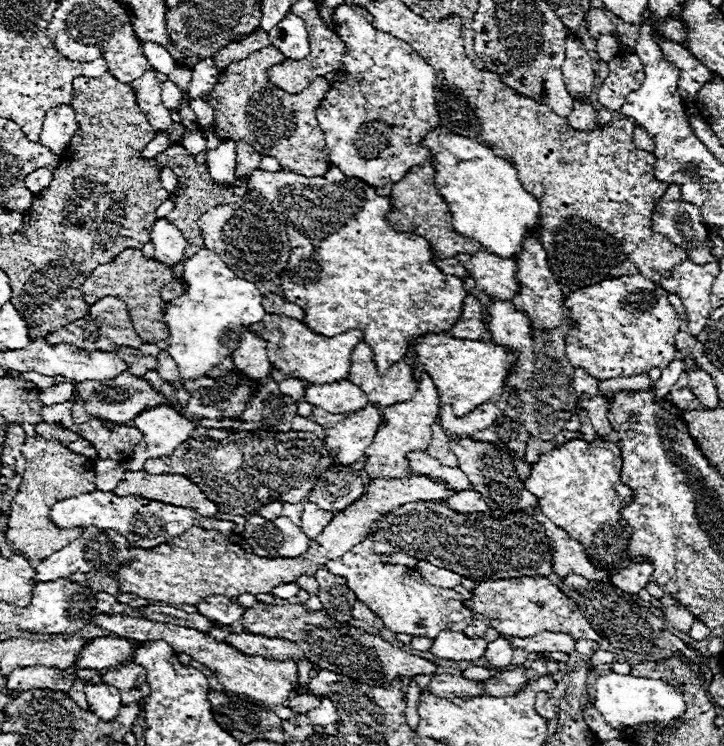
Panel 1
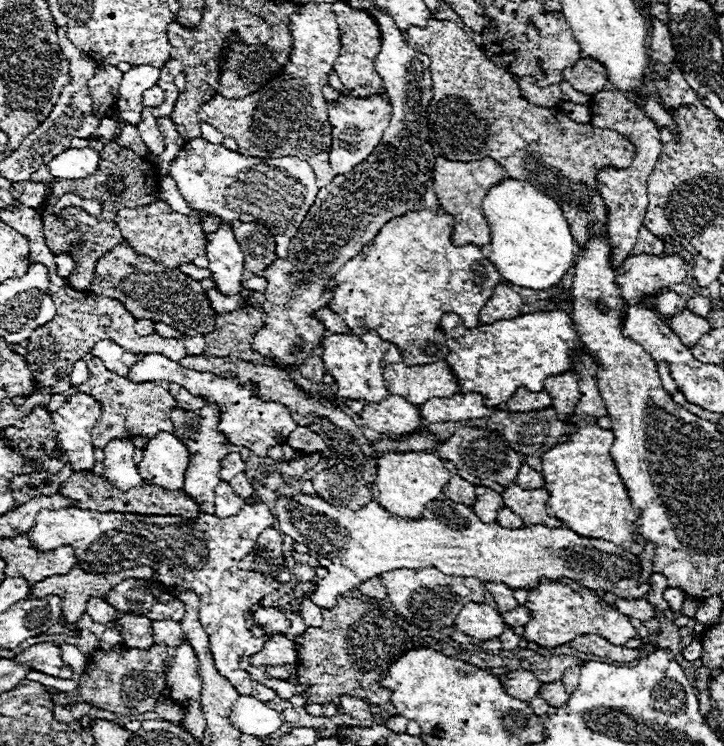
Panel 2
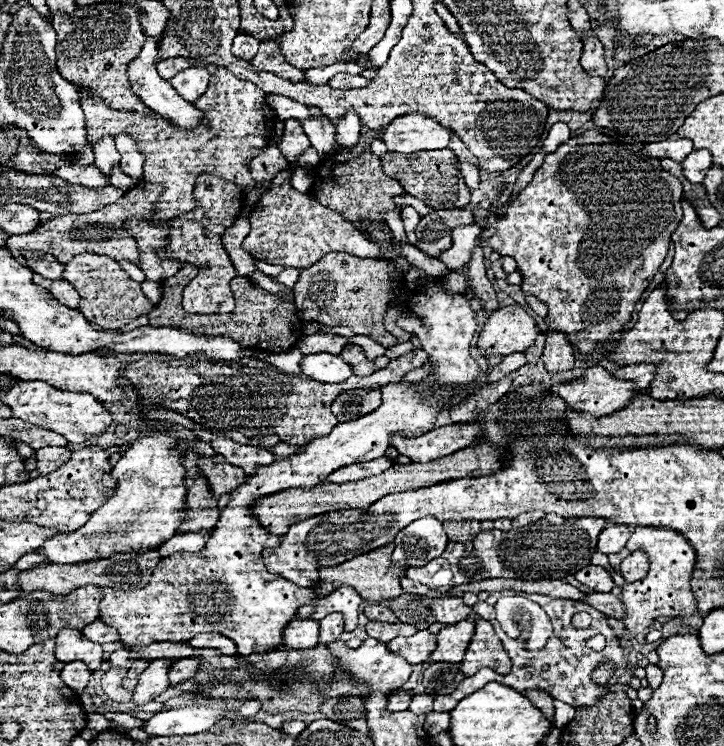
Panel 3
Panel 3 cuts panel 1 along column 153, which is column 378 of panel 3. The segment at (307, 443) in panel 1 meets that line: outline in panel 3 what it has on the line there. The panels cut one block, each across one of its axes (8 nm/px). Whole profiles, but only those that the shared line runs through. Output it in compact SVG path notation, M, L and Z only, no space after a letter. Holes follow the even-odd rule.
M378 458L374 462L356 462L350 466L342 466L340 470L334 470L334 474L328 476L328 482L352 482L352 480L362 480L374 474L382 474L384 470L388 470L388 466L392 466L392 462L388 458Z

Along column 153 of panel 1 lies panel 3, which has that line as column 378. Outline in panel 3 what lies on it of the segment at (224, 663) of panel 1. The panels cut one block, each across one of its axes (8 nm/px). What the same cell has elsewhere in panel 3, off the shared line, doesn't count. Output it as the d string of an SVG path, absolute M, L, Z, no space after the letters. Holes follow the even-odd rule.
M370 620L364 628L366 628L368 636L378 638L380 642L390 642L390 638L396 638L398 634L416 634L416 632L418 632L412 624L404 624L404 622L386 624L386 622L376 622L376 620Z

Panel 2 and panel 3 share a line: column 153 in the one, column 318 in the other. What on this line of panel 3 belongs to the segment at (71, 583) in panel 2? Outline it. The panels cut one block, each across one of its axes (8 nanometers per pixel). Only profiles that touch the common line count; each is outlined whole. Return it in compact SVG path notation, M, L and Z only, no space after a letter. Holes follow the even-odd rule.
M386 544L386 546L380 546L378 550L370 550L368 554L356 556L356 558L344 562L344 564L320 568L320 570L318 570L320 582L332 582L334 586L344 586L344 584L346 584L346 586L352 586L352 588L356 588L356 592L358 592L364 600L374 600L374 602L378 602L378 600L398 598L398 596L402 596L400 578L402 578L404 566L392 562L392 550L394 550L394 544Z

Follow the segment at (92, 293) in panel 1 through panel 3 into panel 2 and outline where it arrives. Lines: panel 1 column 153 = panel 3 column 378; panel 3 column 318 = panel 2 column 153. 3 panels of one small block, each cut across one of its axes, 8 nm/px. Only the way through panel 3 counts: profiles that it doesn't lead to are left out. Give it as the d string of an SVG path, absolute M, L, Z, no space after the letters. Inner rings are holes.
M128 242L118 244L100 257L95 266L95 274L90 290L94 294L108 294L110 298L124 302L136 320L144 318L152 320L154 324L164 322L176 328L182 336L204 336L210 334L216 326L216 312L212 310L200 282L188 278L180 268L166 268L148 256L136 254Z

